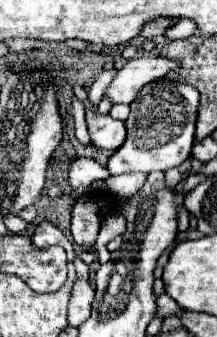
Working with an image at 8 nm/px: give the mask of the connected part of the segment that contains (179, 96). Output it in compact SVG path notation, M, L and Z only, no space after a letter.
M162 78L140 90L136 100L130 104L130 118L126 120L126 142L110 156L106 168L112 176L126 172L144 172L168 170L182 164L194 144L196 114L198 114L200 94L188 84L170 82Z

